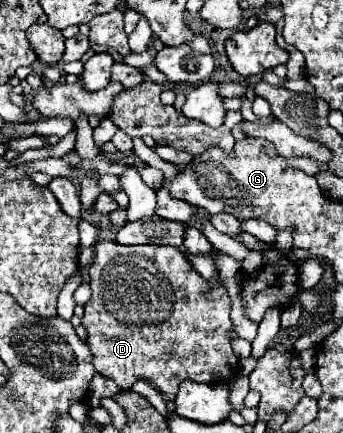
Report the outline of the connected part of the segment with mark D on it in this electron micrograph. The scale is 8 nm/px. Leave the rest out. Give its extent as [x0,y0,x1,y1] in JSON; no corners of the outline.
[81,240,239,400]

